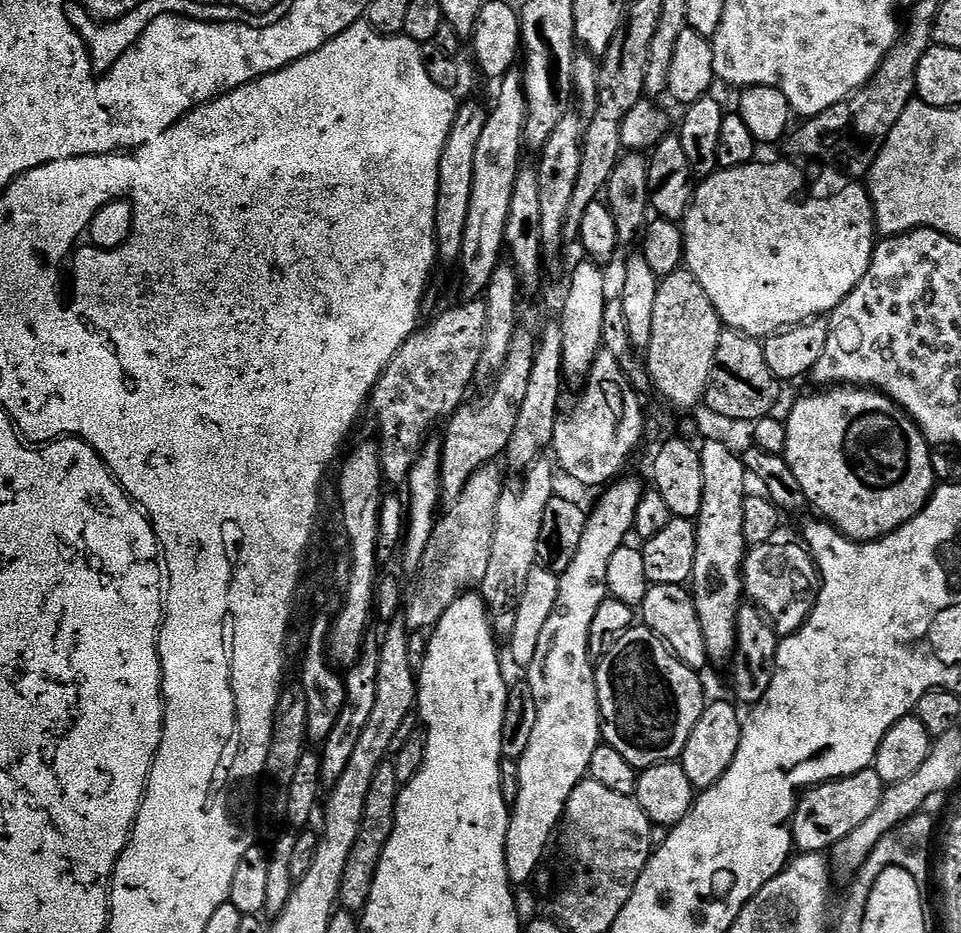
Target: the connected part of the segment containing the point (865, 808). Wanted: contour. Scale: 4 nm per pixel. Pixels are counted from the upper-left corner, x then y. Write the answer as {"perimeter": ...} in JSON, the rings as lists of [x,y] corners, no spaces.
{"perimeter":[[[863,768],[858,774],[831,780],[807,789],[798,800],[798,820],[793,821],[793,845],[804,854],[820,854],[829,851],[835,843],[863,825],[884,797],[886,785],[876,770]]]}

